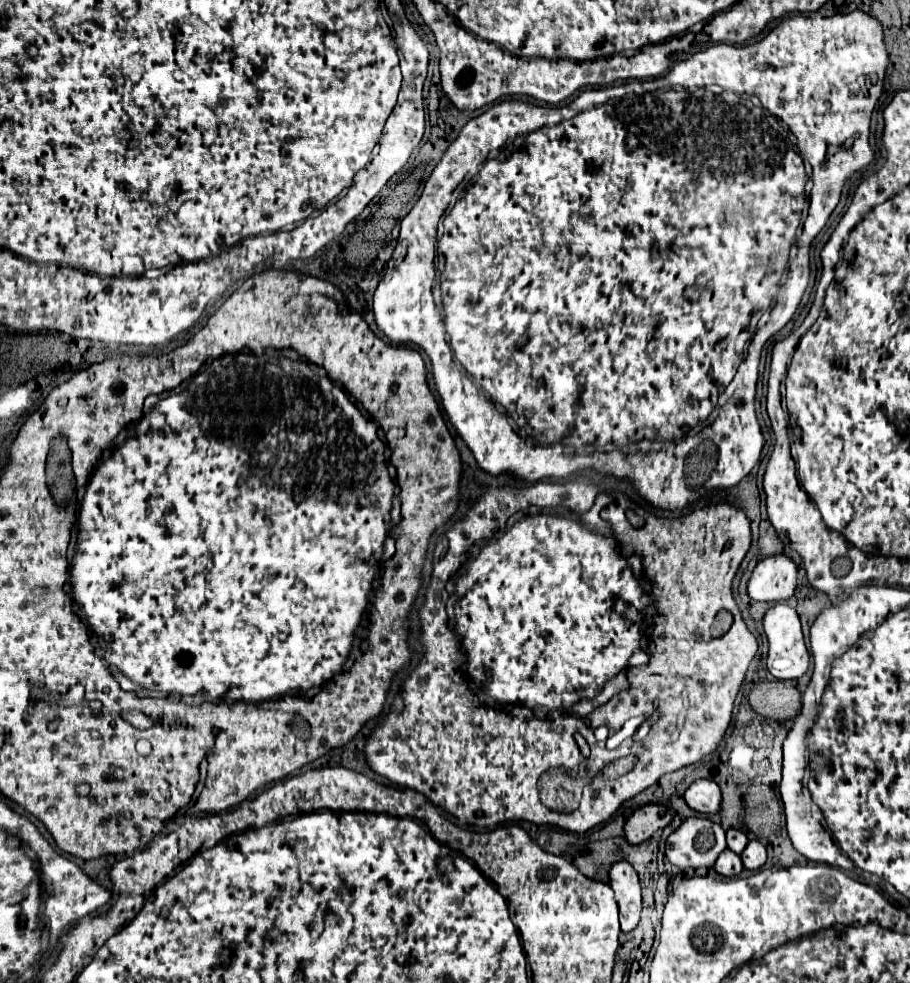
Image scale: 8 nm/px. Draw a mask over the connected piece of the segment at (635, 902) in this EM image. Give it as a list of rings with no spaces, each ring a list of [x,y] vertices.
[[[617,861],[611,865],[609,885],[615,891],[615,899],[619,905],[621,931],[629,933],[637,927],[641,913],[641,885],[637,871],[627,861]]]

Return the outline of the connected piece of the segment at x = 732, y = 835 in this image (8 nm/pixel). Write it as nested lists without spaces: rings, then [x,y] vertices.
[[[729,829],[727,831],[727,847],[731,849],[731,851],[735,851],[737,855],[745,849],[745,845],[747,845],[747,835],[743,833],[743,831],[739,831],[739,829]]]

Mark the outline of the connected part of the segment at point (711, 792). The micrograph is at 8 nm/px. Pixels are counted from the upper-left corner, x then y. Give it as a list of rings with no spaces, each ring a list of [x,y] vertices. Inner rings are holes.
[[[697,779],[685,791],[685,801],[691,809],[703,815],[713,815],[721,807],[721,791],[713,779]]]

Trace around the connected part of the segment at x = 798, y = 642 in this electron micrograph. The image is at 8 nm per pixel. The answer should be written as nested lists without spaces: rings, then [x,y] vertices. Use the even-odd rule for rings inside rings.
[[[777,603],[775,607],[767,609],[767,613],[763,615],[763,631],[769,641],[769,655],[767,655],[769,673],[777,679],[799,679],[807,671],[811,657],[803,641],[803,631],[797,611],[787,603]]]

